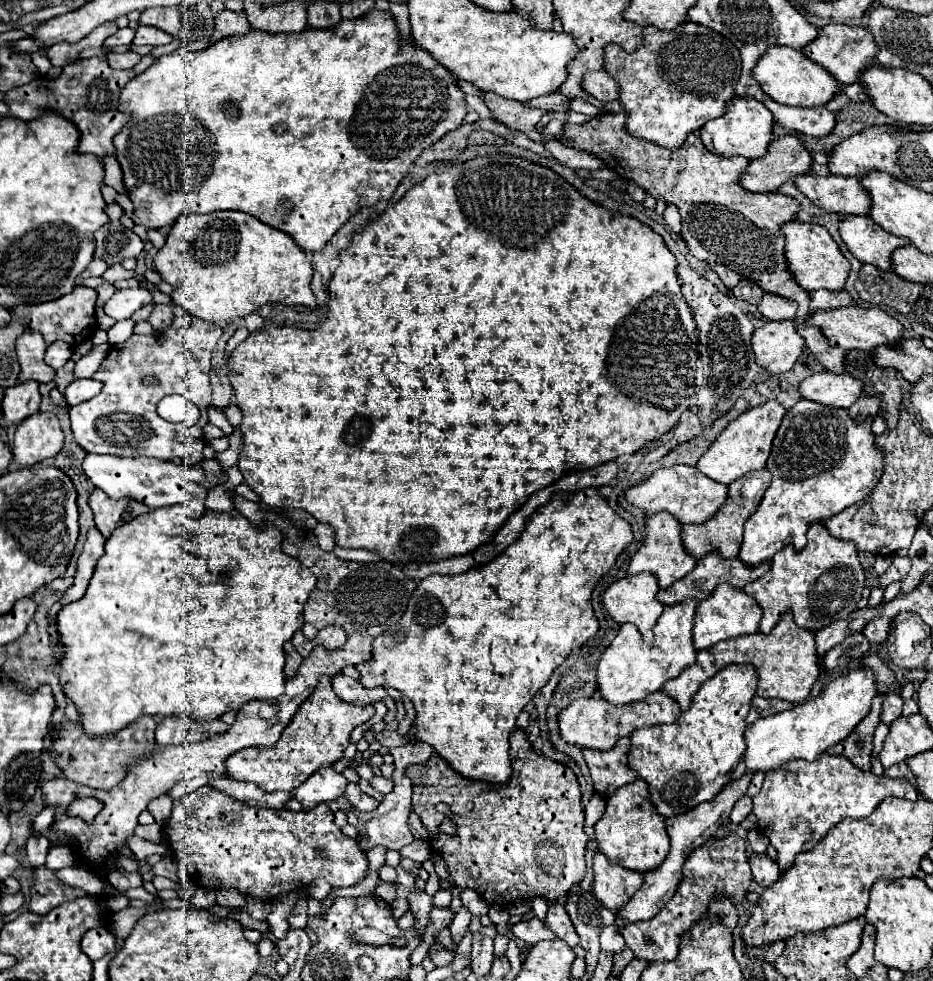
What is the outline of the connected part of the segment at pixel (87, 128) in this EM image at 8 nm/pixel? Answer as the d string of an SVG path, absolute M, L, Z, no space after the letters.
M93 56L77 64L67 64L53 80L37 76L33 82L21 88L5 92L3 102L9 106L9 114L21 120L33 120L41 108L57 110L81 130L79 152L91 152L99 158L115 156L117 148L113 146L113 136L119 134L119 130L131 120L131 114L117 110L119 94L131 78L135 78L135 70L111 70L105 56Z

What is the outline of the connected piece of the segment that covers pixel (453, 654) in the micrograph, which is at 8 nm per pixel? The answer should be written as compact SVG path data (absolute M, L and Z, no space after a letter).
M583 488L579 492L573 492L573 496L565 494L553 494L553 498L539 506L531 518L527 520L523 532L519 534L519 538L503 552L499 554L495 560L473 568L471 572L459 574L459 576L429 576L425 580L421 580L407 604L407 610L403 614L403 618L399 620L399 624L395 624L395 628L389 628L387 632L383 632L381 636L375 638L373 644L373 656L371 660L363 662L357 666L357 670L361 672L361 684L367 688L375 688L375 686L391 686L401 690L405 696L411 698L415 710L417 710L417 734L415 738L423 740L423 742L431 742L431 746L435 748L435 752L445 758L461 776L465 778L477 778L477 780L485 780L485 782L507 782L511 776L511 760L509 760L509 736L515 728L515 720L521 714L521 710L531 702L531 698L535 696L535 692L547 684L549 676L553 674L553 670L557 666L563 664L563 660L575 650L581 648L589 638L593 638L599 632L599 620L593 612L591 606L591 594L593 594L593 586L597 584L597 580L607 574L611 570L611 566L615 564L615 560L619 558L619 554L633 542L633 528L631 524L621 518L611 506L609 502L601 496L601 492L597 488Z

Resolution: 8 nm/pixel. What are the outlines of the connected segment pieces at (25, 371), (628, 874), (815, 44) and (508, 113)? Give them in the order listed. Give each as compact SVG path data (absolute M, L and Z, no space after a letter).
M29 328L17 338L17 358L21 364L19 382L25 382L25 380L51 382L53 380L55 370L51 366L47 366L43 360L45 348L47 348L47 344L45 344L43 336Z
M595 852L593 858L593 894L597 900L605 904L605 908L619 910L623 908L631 896L643 886L643 874L627 870L603 856L603 852Z
M829 22L827 26L823 26L817 40L813 40L811 44L807 44L803 48L803 54L807 58L815 60L825 70L829 70L841 84L857 82L859 76L875 62L877 52L879 52L879 48L873 40L873 34L867 28L847 26L847 24L839 24L839 22Z
M485 92L483 100L489 106L489 110L493 112L493 118L495 120L507 124L513 130L525 132L531 140L537 142L535 124L547 114L547 110L531 108L531 106L527 106L523 102L515 102L515 100L509 100L509 98L501 98L499 94L491 94L491 92Z

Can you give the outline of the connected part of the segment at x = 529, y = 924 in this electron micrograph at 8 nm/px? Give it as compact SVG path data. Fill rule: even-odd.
M531 918L531 920L521 920L517 924L507 924L507 928L521 940L525 940L527 944L537 944L541 940L553 940L555 934L539 920L539 918Z

